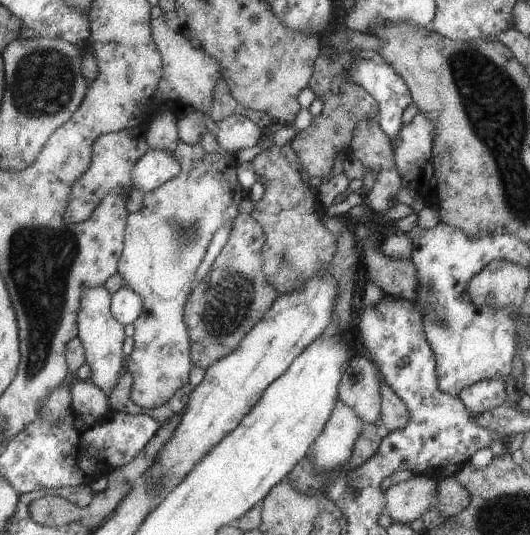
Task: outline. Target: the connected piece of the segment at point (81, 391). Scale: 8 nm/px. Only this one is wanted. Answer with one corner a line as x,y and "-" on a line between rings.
90,380
79,381
73,388
72,409
81,418
93,416
95,420
107,417
113,409
109,398

